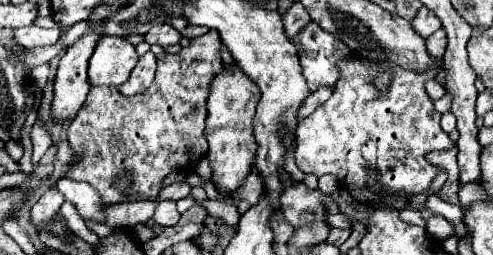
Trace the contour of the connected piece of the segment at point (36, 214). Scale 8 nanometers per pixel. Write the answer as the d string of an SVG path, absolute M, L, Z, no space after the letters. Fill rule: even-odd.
M49 189L49 191L33 205L33 209L29 211L31 225L33 225L33 227L39 227L41 223L49 221L49 219L61 209L63 201L65 201L65 199L61 197L61 193L57 193L55 189Z

